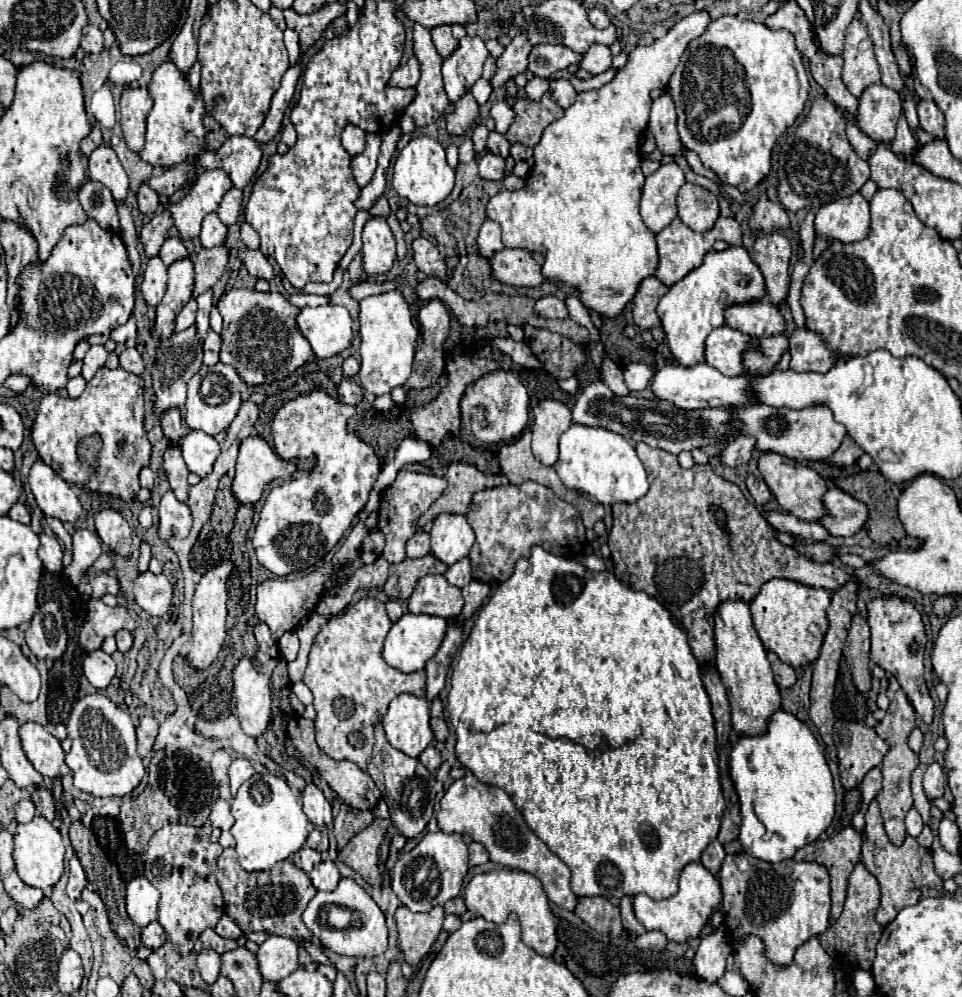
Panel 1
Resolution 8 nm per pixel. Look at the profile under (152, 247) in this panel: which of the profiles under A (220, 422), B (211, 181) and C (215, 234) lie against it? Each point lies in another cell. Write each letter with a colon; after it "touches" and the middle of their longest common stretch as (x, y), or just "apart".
A: apart
B: touches (169, 215)
C: apart

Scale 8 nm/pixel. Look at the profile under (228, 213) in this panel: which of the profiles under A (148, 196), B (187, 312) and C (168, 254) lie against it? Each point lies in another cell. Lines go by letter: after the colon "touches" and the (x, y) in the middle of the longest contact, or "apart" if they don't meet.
A: apart
B: apart
C: apart

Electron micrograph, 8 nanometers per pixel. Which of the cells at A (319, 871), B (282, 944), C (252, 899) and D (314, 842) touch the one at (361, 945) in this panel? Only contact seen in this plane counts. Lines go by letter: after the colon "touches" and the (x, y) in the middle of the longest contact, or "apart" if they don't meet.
A: touches (330, 890)
B: apart
C: touches (305, 923)
D: apart

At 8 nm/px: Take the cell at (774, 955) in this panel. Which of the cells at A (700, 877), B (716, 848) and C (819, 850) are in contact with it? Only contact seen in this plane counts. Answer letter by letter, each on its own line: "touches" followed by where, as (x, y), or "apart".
A: touches (721, 891)
B: touches (721, 864)
C: touches (829, 881)

